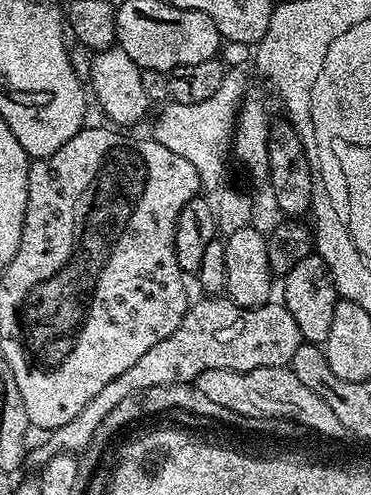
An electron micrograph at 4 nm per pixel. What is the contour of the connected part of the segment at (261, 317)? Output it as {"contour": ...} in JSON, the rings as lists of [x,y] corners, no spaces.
{"contour":[[[211,294],[207,300],[199,300],[188,307],[185,318],[177,330],[169,338],[161,338],[142,356],[125,374],[113,378],[109,386],[104,386],[70,422],[65,426],[50,429],[44,444],[30,449],[29,460],[35,466],[42,466],[59,453],[82,453],[93,438],[97,426],[109,410],[115,409],[129,394],[137,394],[137,390],[149,390],[149,386],[165,386],[166,384],[189,384],[205,370],[237,370],[248,372],[265,366],[286,368],[290,365],[293,354],[297,354],[297,346],[305,343],[301,330],[297,330],[297,322],[293,314],[281,302],[268,302],[260,308],[242,308],[237,306],[226,295]]]}

